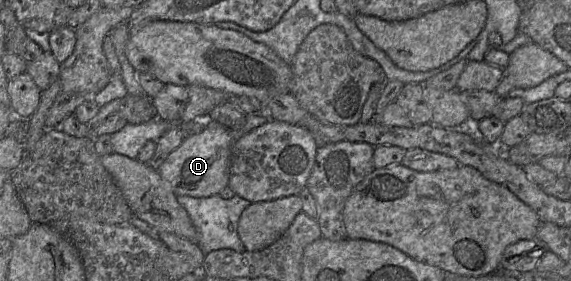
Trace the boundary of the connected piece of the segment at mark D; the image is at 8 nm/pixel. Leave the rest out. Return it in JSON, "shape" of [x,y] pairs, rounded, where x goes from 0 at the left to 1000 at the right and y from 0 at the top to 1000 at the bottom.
{"shape":[[[370,427],[352,466],[327,484],[275,605],[308,698],[382,694],[401,651],[406,523],[413,491],[392,445]]]}

